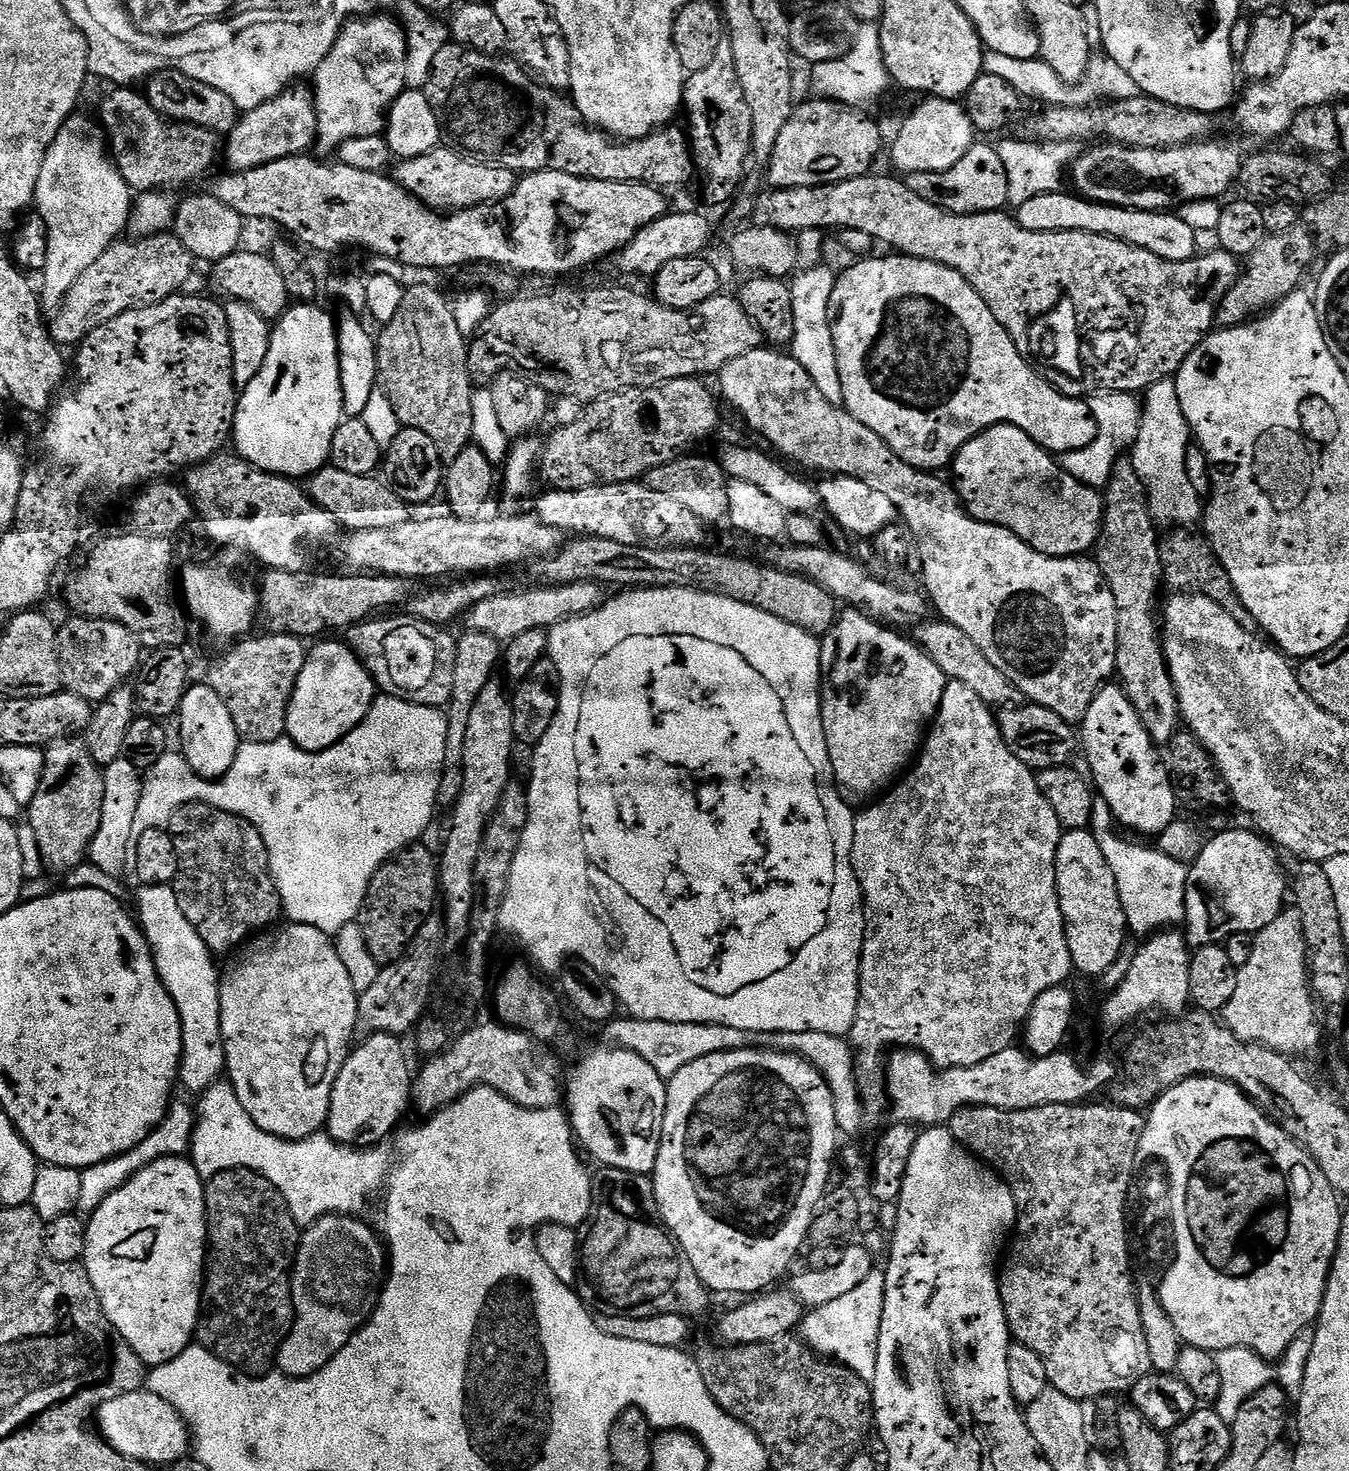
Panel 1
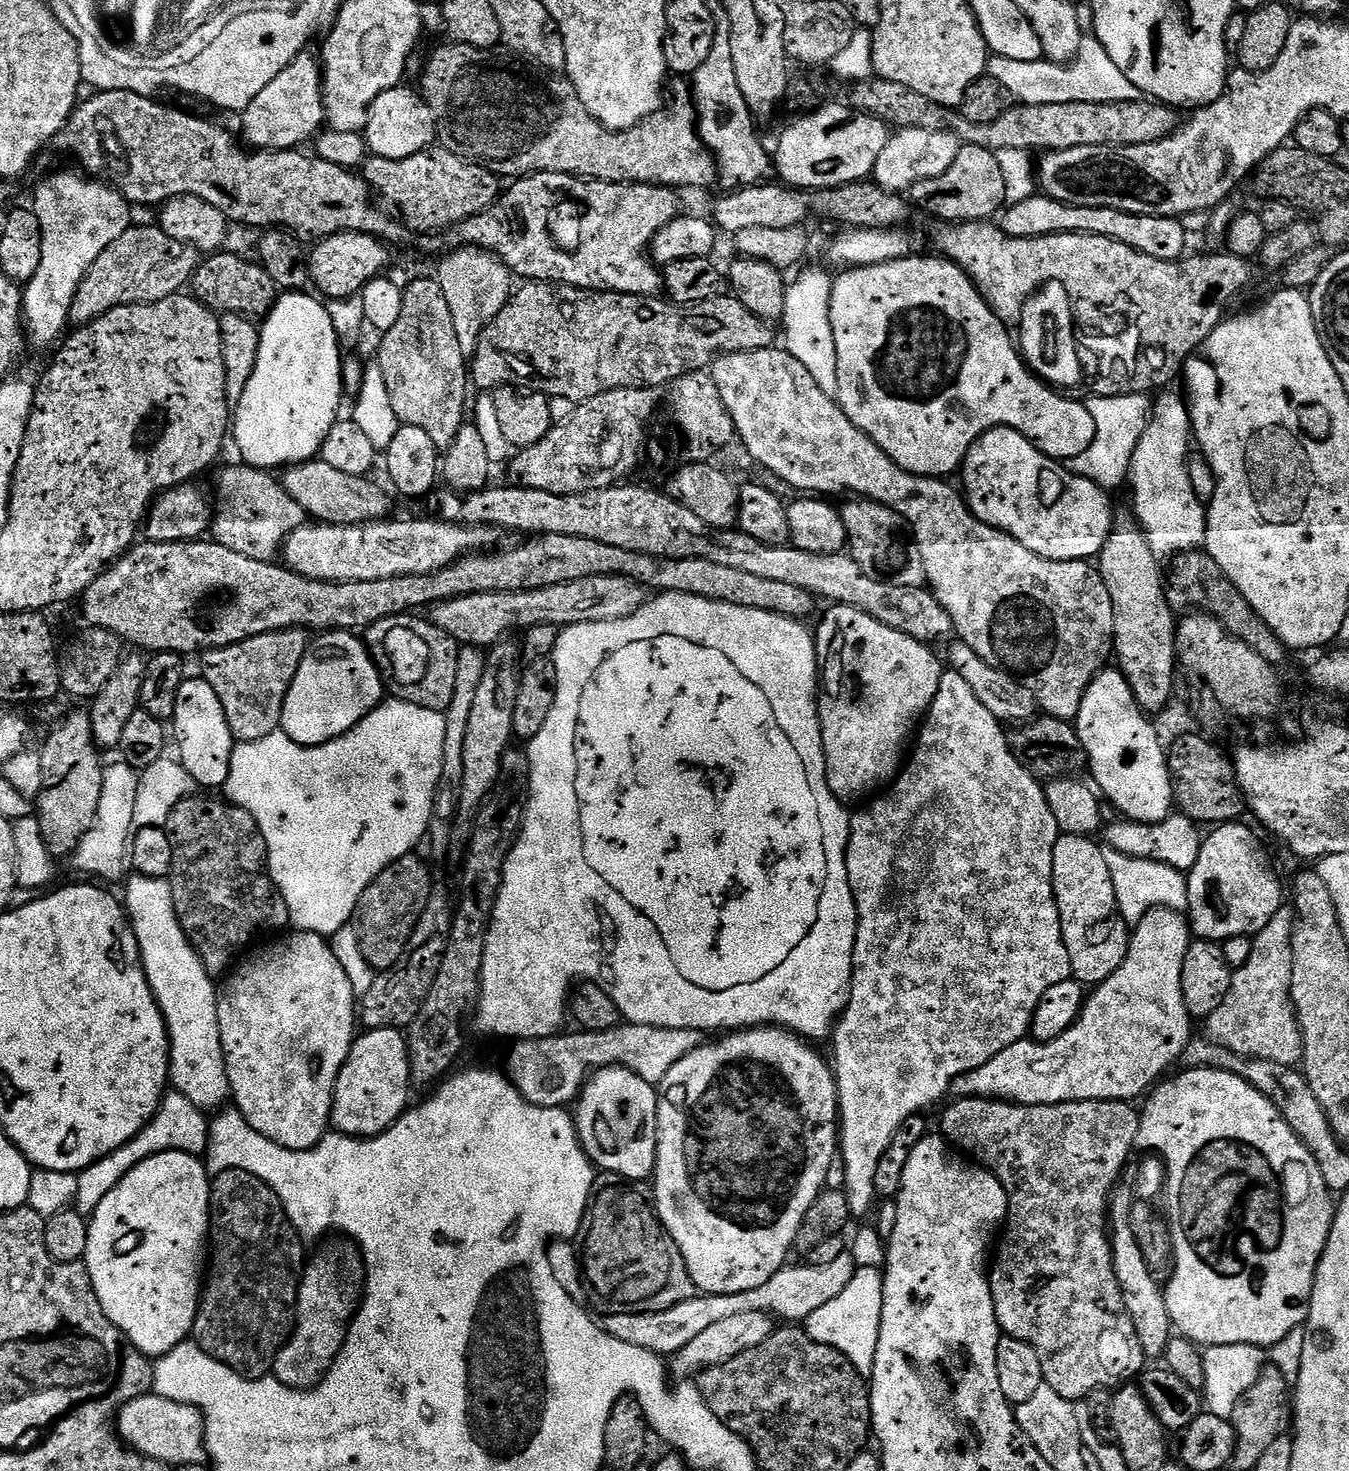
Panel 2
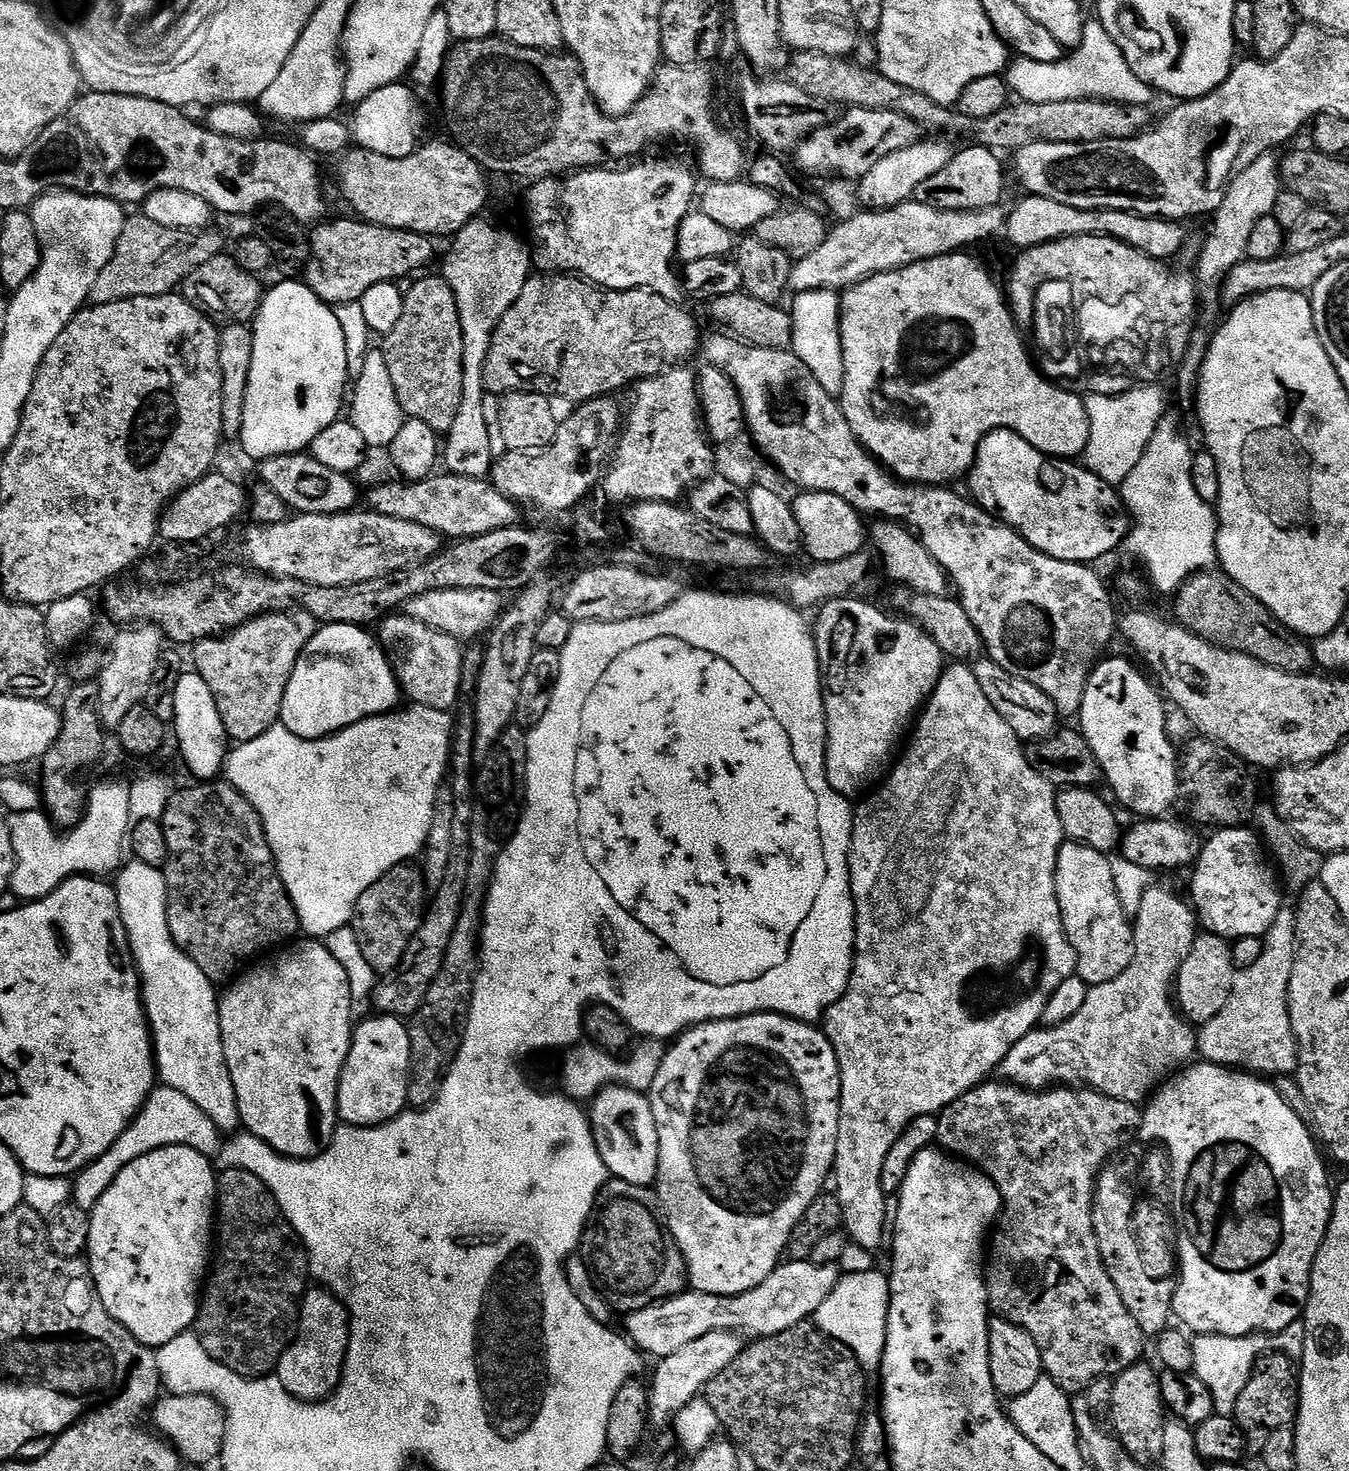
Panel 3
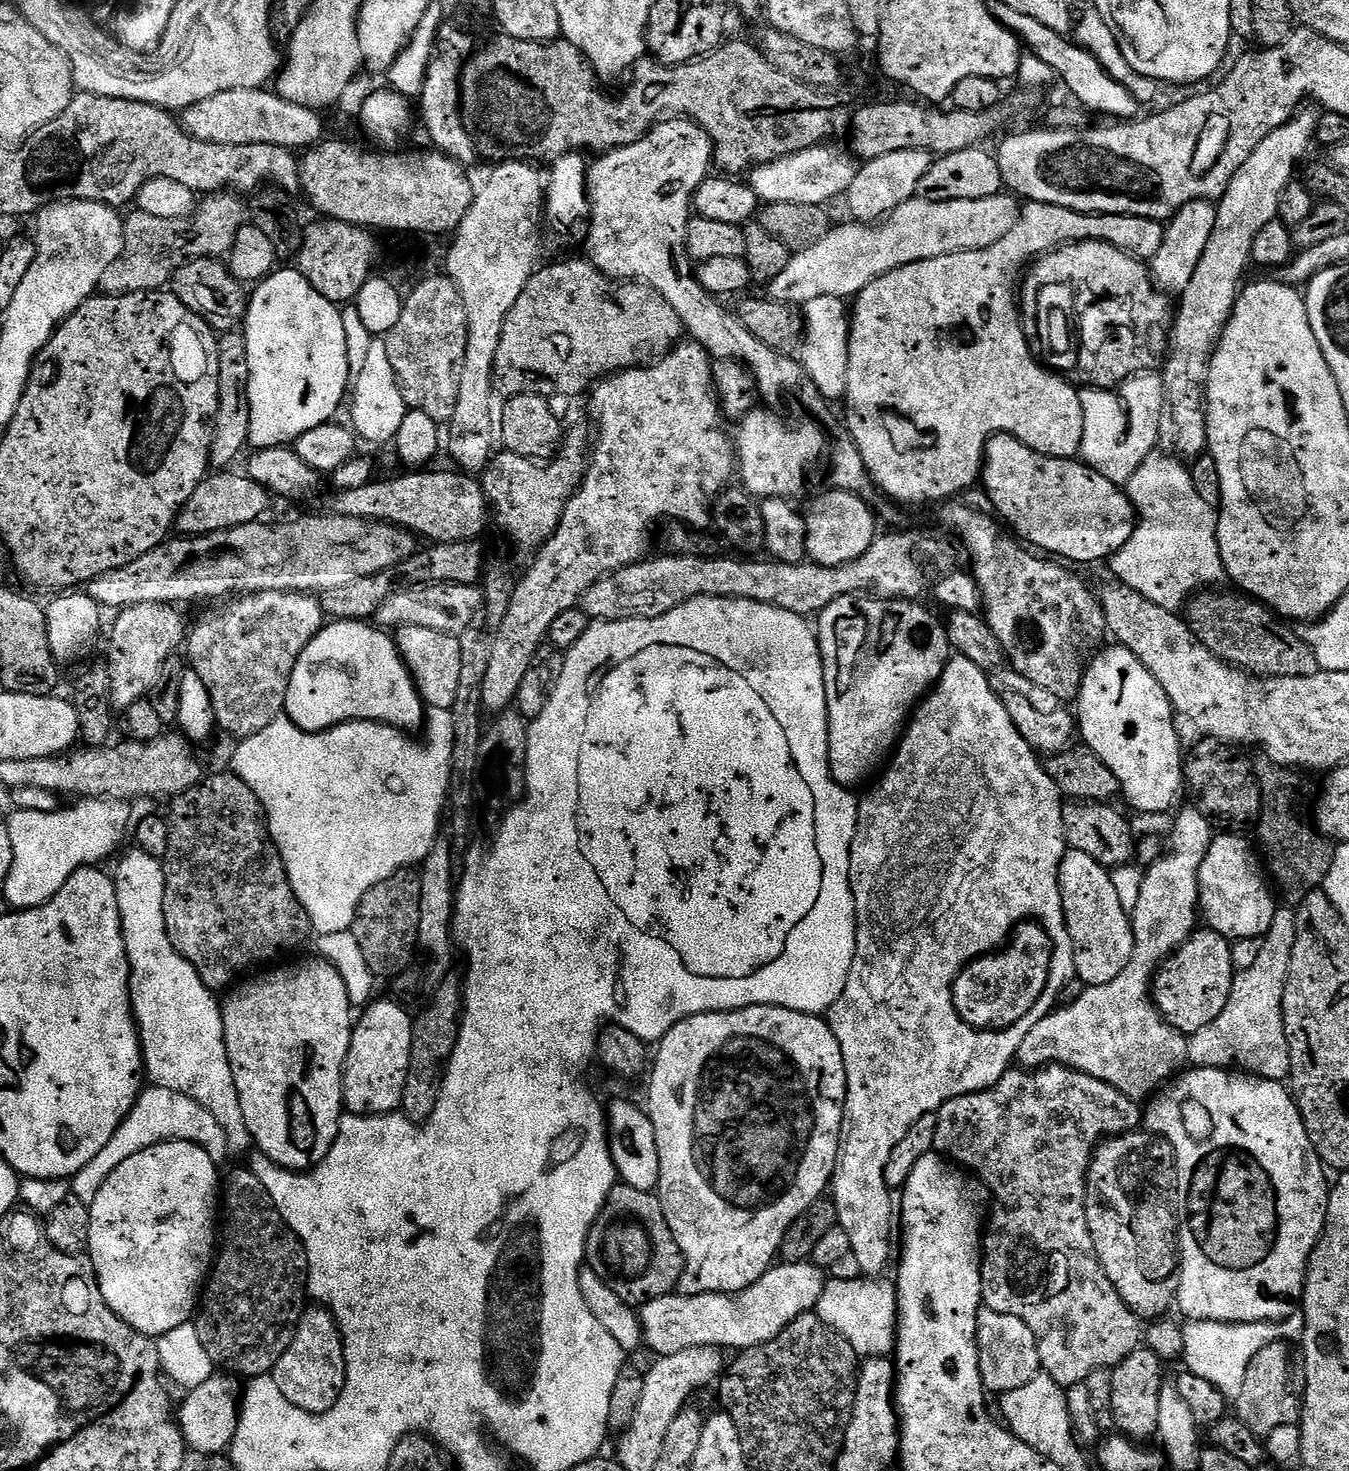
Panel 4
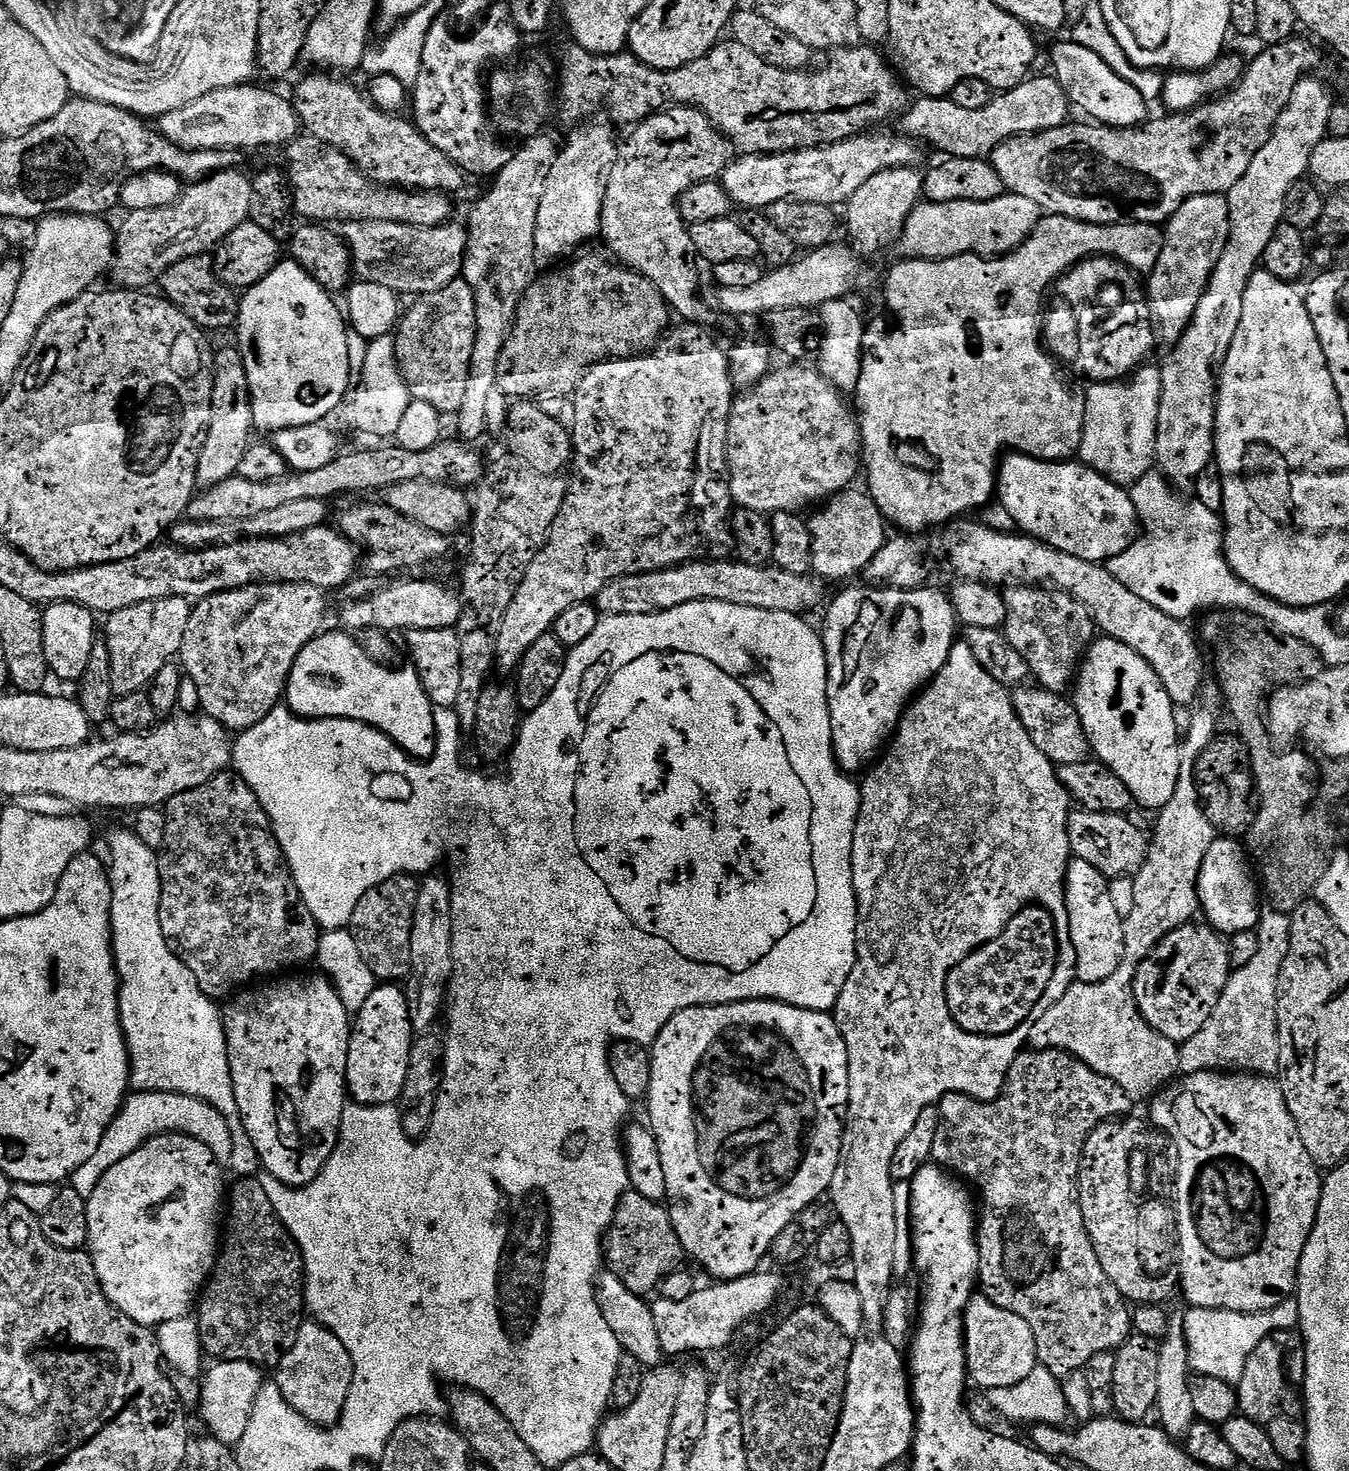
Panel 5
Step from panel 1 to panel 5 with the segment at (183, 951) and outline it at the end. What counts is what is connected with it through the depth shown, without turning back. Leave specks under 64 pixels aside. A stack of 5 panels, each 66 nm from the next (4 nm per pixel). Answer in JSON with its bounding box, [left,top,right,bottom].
[108,827,261,1178]

